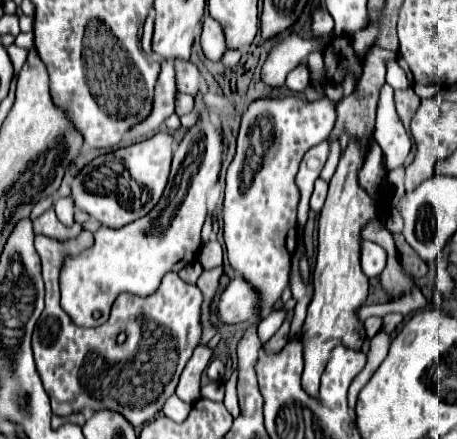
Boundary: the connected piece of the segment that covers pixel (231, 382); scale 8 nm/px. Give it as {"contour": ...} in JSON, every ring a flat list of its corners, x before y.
{"contour":[[237,368,232,373,231,378,225,382,225,406,229,410,229,414,233,418,239,416,239,404,237,404,237,390,235,390,235,382,237,382]]}

